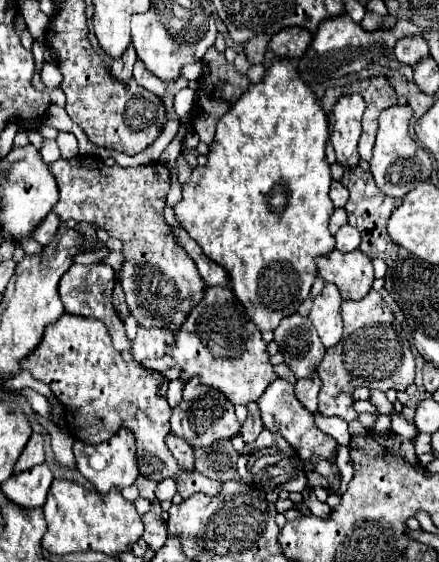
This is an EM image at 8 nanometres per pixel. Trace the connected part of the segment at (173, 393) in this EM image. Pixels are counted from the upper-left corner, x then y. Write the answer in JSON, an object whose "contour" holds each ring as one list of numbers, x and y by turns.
{"contour":[[180,378,170,382,170,386,168,386,168,404,170,404,170,408,174,408,174,406,180,404,180,400,182,400,182,388,184,388,184,382]]}

